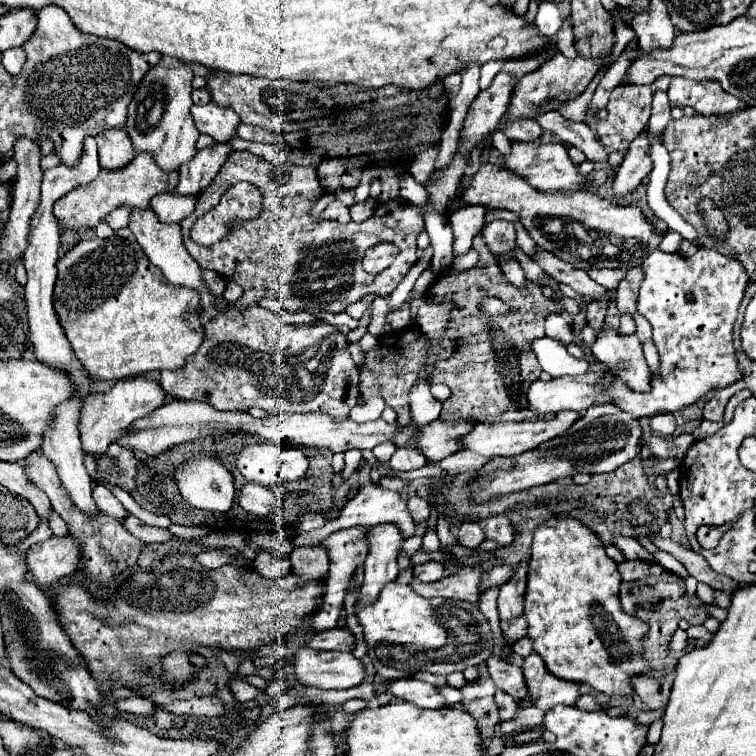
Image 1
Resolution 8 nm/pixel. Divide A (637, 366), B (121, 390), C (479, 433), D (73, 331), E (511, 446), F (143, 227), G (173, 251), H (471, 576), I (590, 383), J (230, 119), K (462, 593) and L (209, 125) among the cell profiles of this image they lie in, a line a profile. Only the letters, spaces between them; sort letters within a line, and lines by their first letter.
A
B
C E
D
F G
H K
I
J L

